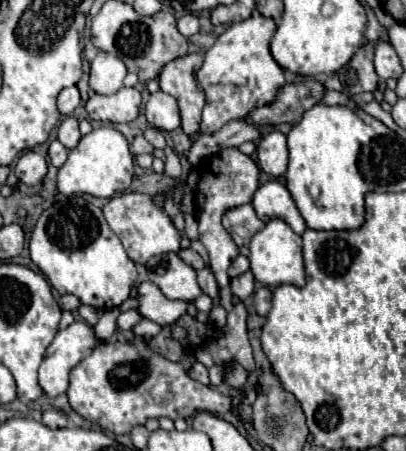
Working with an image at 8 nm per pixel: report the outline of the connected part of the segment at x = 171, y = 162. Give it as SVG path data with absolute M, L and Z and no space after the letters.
M166 148L164 150L166 152L166 168L164 168L164 172L168 174L168 176L172 176L172 178L178 178L178 176L182 176L182 168L180 168L180 162L178 162L178 158L174 156L174 152L172 152L172 148Z

